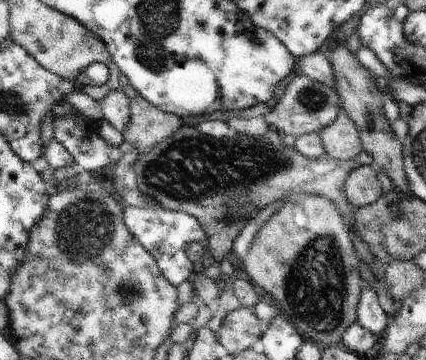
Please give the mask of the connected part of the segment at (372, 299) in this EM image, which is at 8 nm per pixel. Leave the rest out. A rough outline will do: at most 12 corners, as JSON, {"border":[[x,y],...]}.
{"border":[[366,284],[357,322],[380,337],[390,326],[377,291]]}

